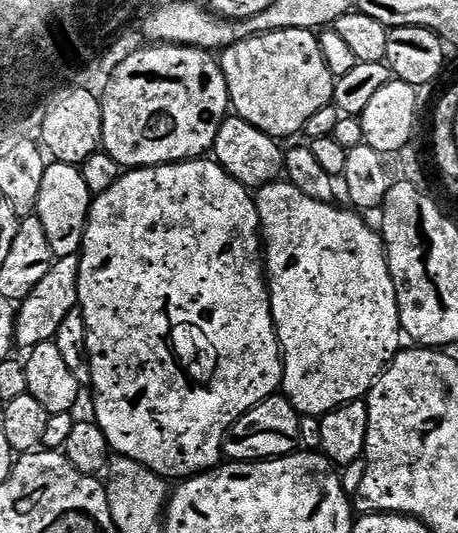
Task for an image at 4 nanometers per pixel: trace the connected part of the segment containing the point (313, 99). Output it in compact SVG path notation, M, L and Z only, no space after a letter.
M285 29L255 35L226 48L221 62L234 114L280 141L286 140L286 135L300 134L309 117L335 97L336 76L325 65L319 35L314 31Z

